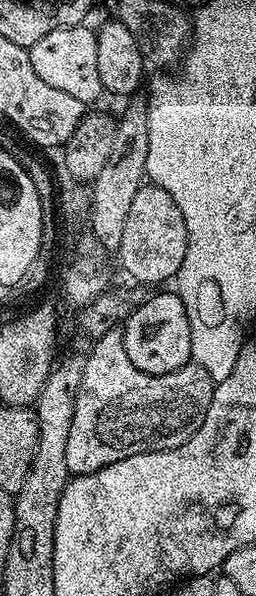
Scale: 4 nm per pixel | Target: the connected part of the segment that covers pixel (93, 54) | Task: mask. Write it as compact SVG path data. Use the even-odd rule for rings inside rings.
M88 24L79 26L59 26L54 32L42 36L28 50L34 72L46 80L46 84L58 88L74 96L74 100L82 100L92 104L96 97L101 97L102 80L98 80L98 44L96 30Z

